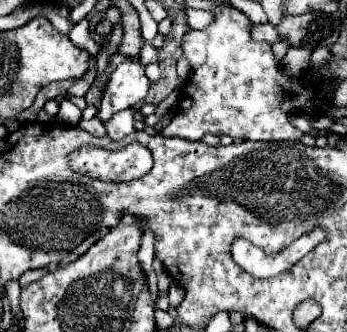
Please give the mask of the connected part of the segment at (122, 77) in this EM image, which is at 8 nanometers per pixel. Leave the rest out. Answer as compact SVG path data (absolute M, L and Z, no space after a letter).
M123 60L109 76L105 94L101 96L97 118L105 124L117 112L135 108L147 96L149 80L145 76L145 66L137 60Z

